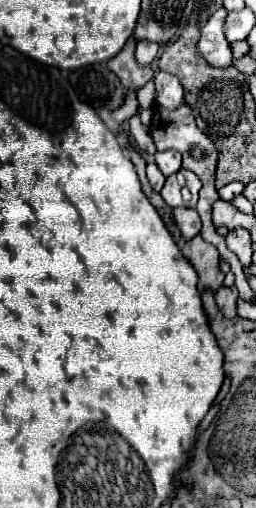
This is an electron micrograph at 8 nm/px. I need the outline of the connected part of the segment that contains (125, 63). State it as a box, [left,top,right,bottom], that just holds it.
[108,36,154,92]

